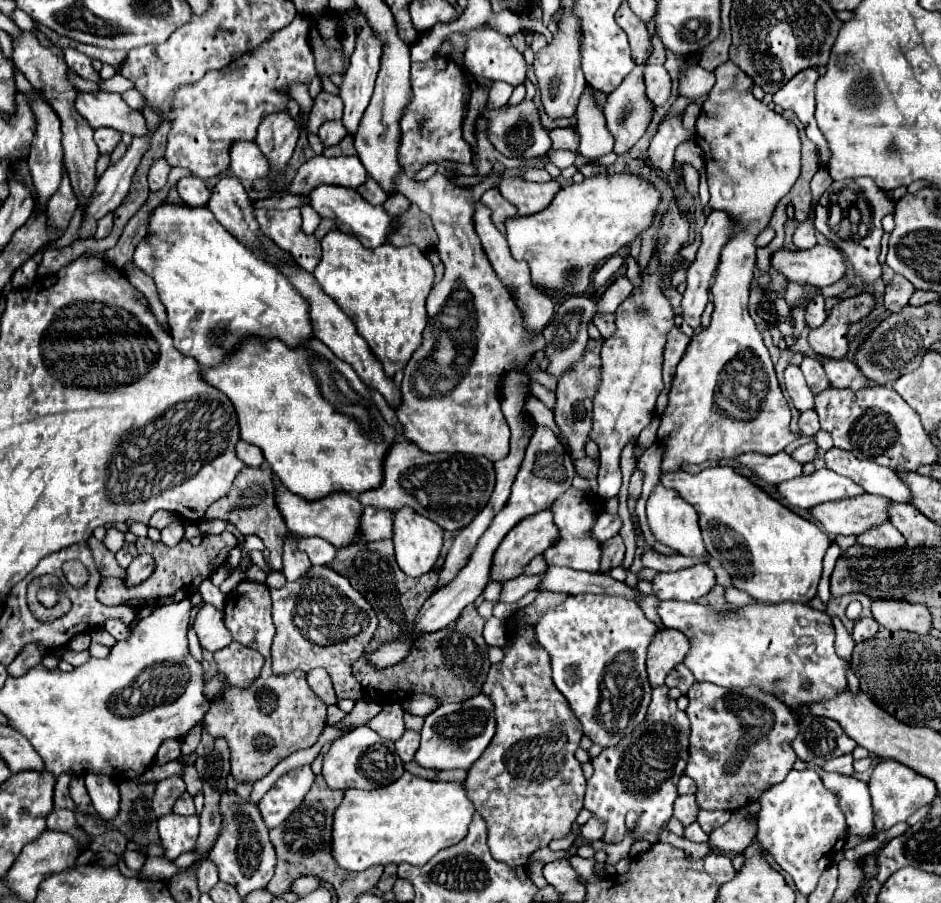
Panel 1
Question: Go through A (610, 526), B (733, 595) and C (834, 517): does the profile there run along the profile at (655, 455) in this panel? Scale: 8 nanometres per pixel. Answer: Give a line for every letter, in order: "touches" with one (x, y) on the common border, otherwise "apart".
A: apart
B: apart
C: apart

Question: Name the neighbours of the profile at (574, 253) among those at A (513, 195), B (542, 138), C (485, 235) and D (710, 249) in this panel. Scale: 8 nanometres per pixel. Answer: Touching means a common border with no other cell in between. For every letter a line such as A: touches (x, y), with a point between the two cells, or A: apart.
A: touches (542, 209)
B: apart
C: touches (527, 267)
D: apart

